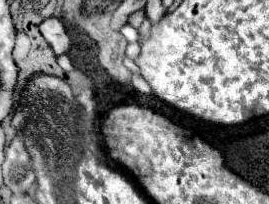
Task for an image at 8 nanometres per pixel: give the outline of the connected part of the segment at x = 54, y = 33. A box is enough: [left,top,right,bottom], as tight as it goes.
[41,18,71,56]

